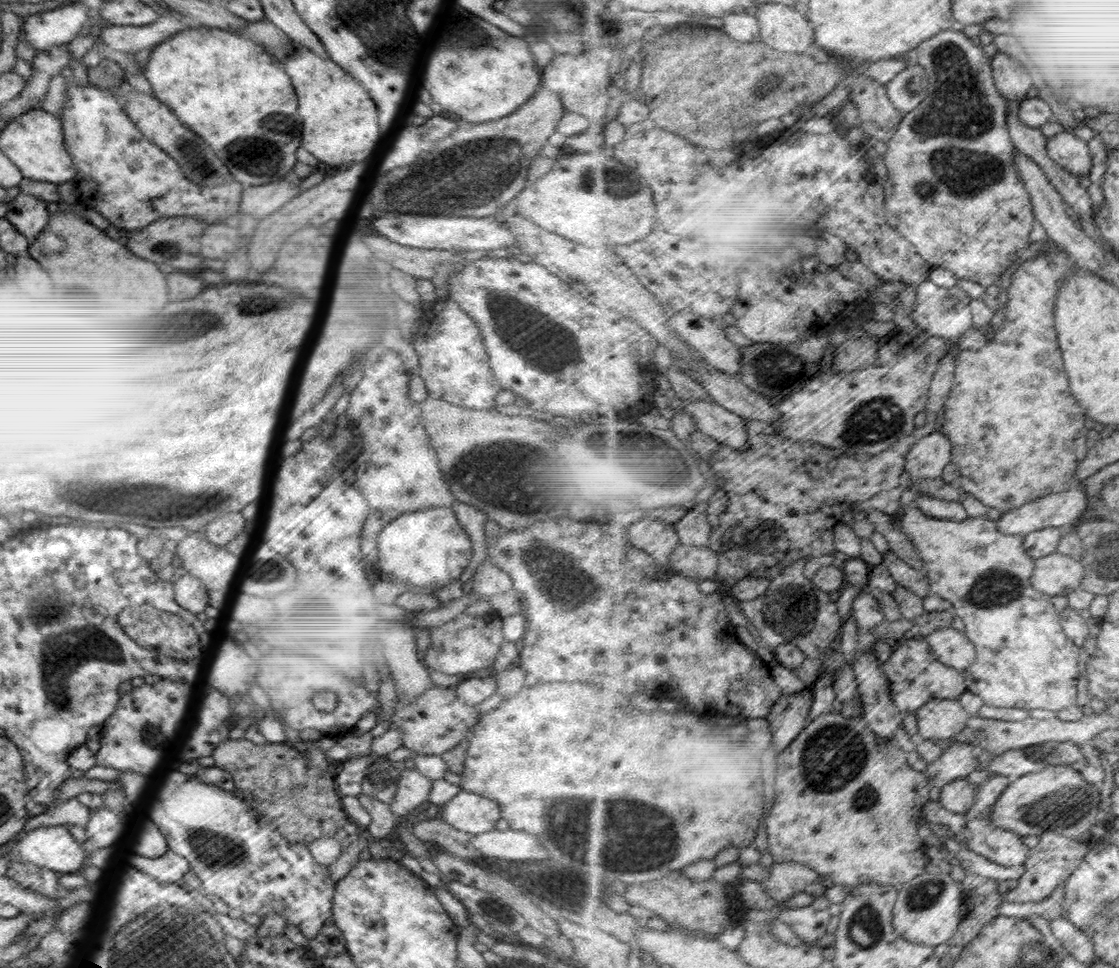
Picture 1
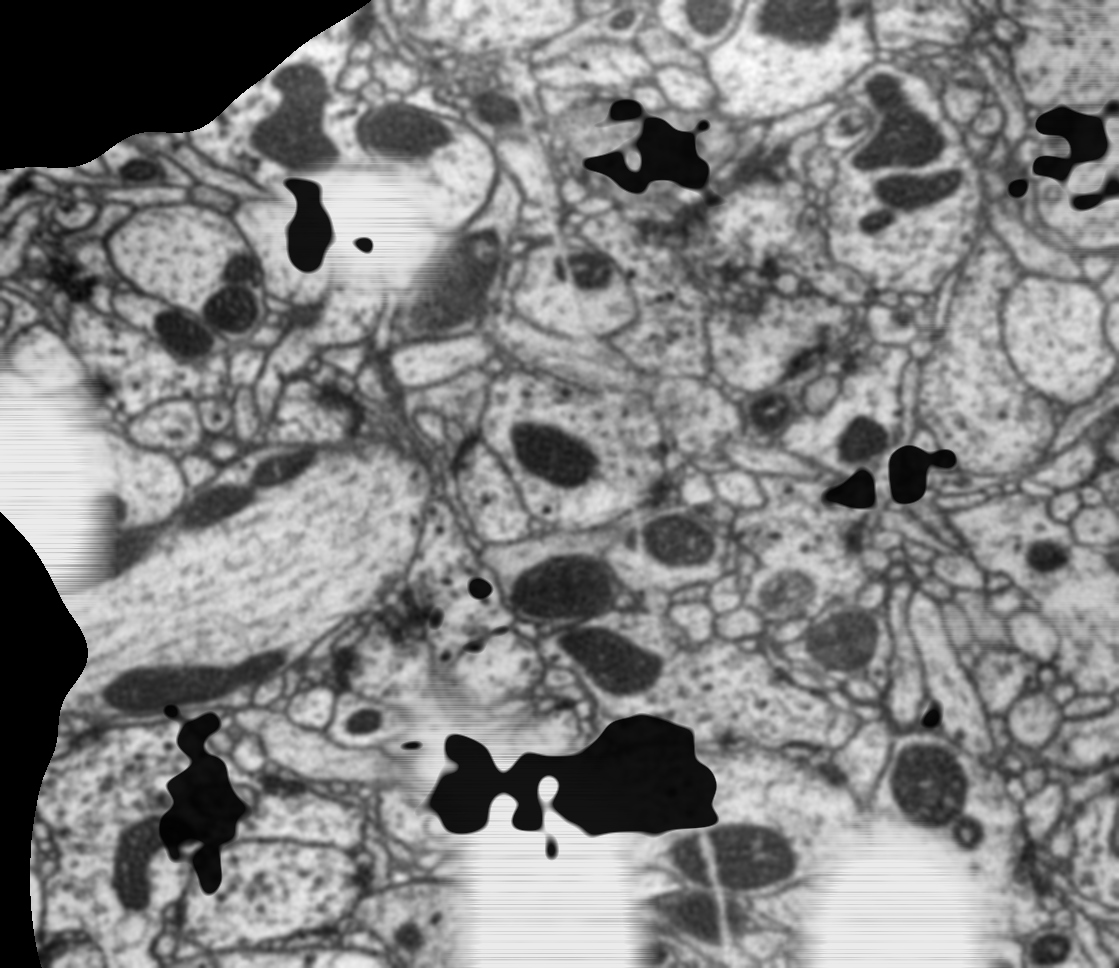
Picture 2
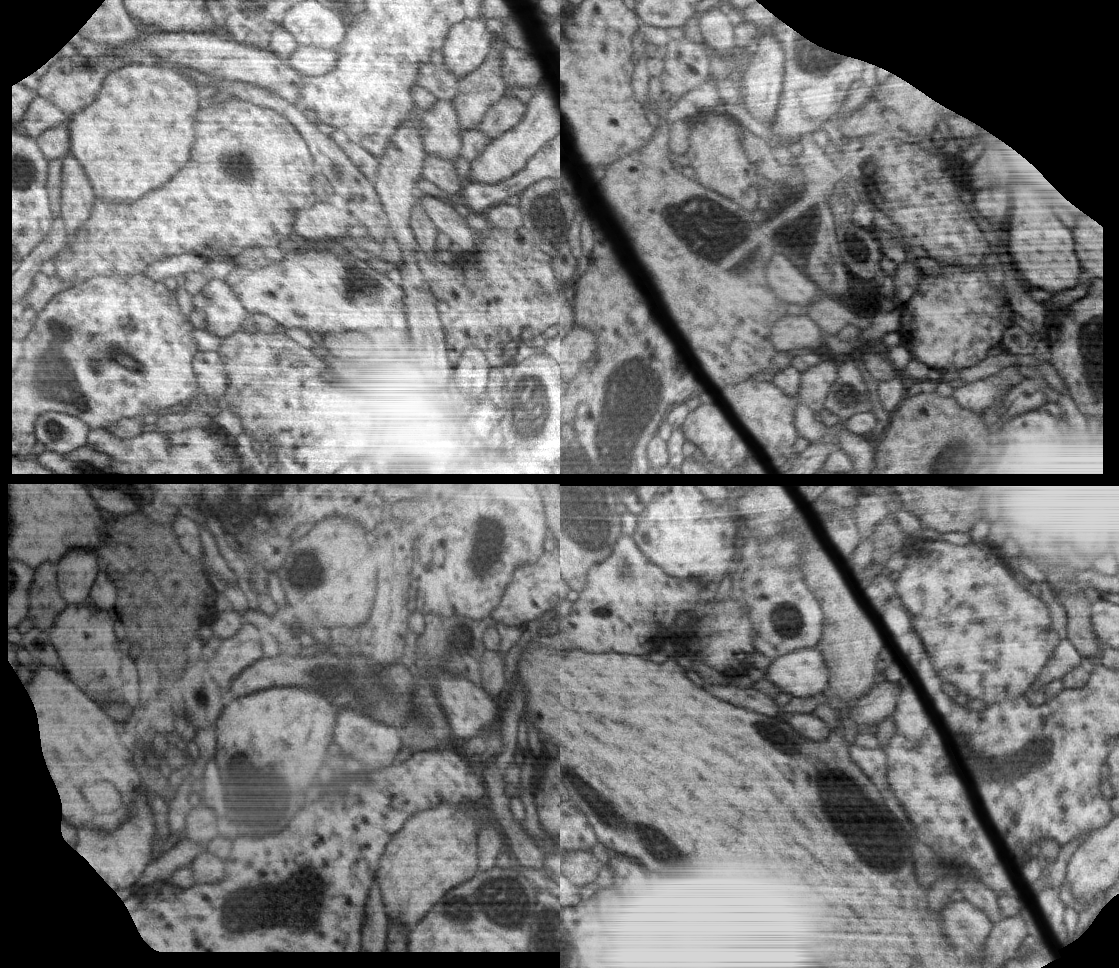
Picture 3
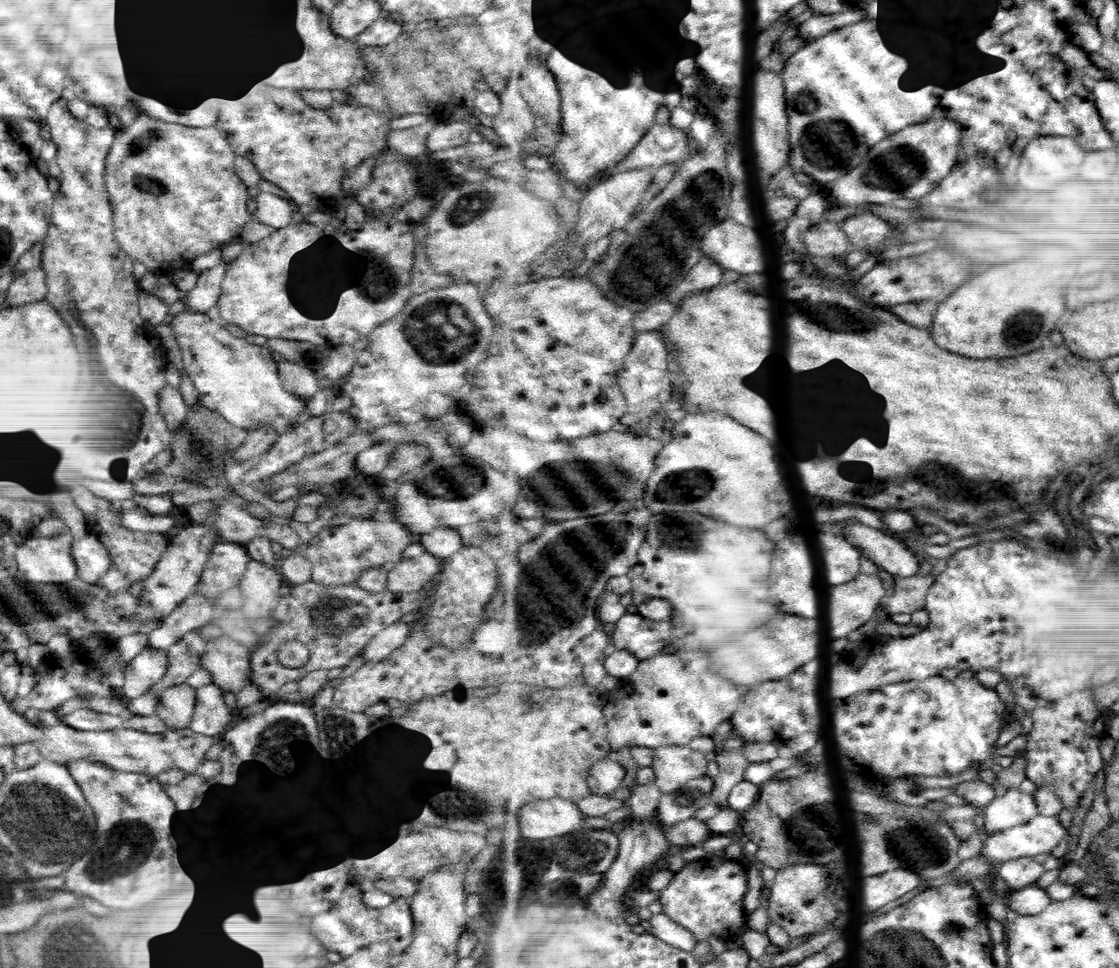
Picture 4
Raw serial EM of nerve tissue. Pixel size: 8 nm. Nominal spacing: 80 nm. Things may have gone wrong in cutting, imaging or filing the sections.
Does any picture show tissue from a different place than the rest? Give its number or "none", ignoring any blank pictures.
none

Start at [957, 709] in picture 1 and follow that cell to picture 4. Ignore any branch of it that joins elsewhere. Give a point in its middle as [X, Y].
[174, 705]

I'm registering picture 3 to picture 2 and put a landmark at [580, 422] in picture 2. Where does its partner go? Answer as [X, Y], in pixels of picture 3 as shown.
[447, 537]

